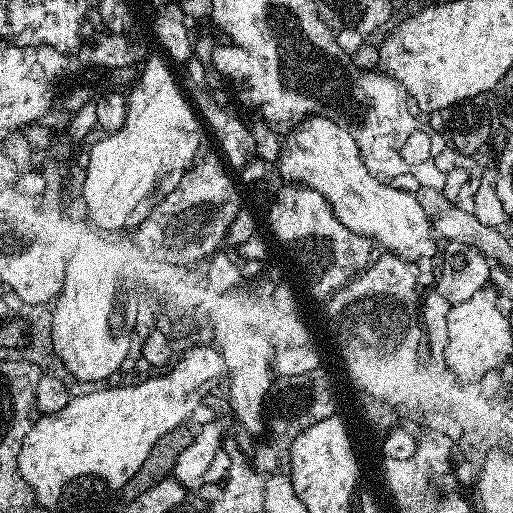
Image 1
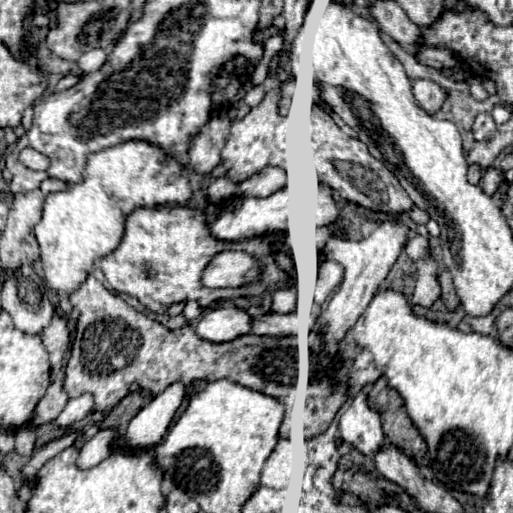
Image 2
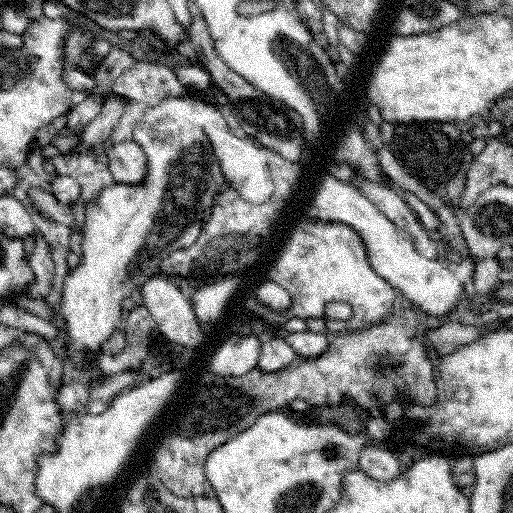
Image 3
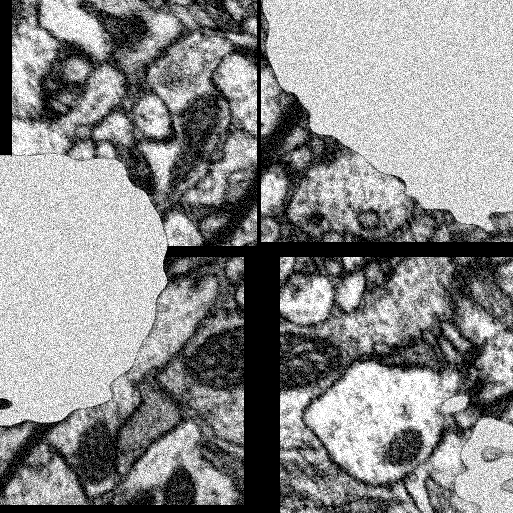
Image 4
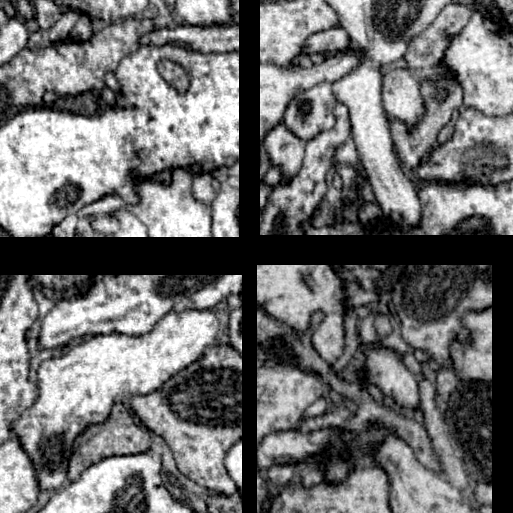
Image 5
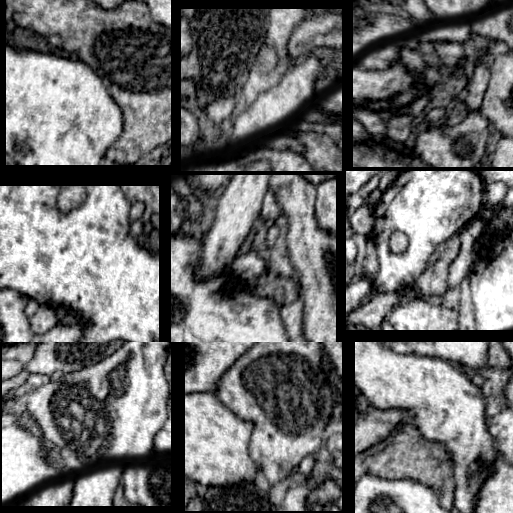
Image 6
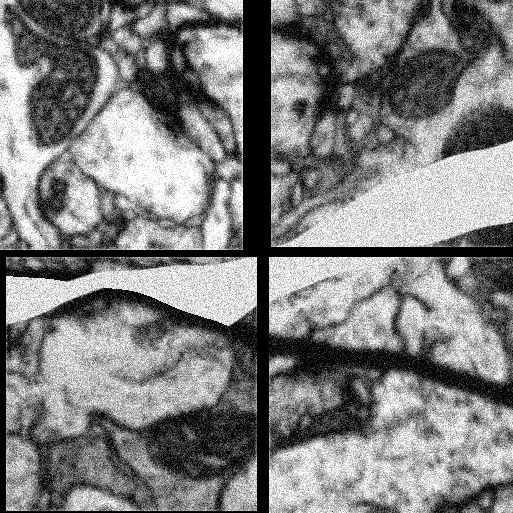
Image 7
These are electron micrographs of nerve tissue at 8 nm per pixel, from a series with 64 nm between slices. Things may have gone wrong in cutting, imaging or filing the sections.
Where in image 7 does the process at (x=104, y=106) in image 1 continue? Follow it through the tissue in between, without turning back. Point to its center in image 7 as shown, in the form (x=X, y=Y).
(x=68, y=194)

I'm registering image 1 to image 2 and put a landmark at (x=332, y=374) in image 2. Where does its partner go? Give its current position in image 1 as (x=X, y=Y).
(x=243, y=414)

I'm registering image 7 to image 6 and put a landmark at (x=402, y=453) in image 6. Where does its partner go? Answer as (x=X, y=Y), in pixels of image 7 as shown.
(x=100, y=463)

